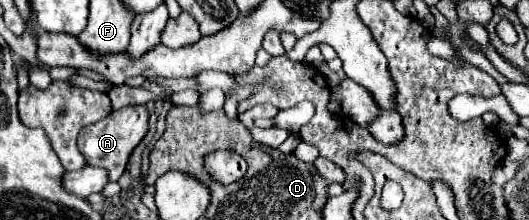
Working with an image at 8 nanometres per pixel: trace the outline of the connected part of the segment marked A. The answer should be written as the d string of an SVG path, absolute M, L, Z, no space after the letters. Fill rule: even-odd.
M127 106L127 108L115 110L111 116L103 118L91 126L85 126L79 132L77 146L89 166L105 168L109 174L109 182L115 182L123 174L133 148L143 140L145 132L147 132L147 122L149 122L149 114L143 106Z

